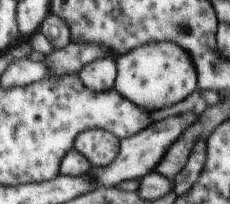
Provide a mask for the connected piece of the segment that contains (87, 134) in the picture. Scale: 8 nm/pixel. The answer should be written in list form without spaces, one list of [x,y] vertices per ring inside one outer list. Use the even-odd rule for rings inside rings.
[[[98,128],[86,130],[75,141],[75,148],[90,160],[92,166],[110,166],[119,157],[121,147],[119,136]]]

